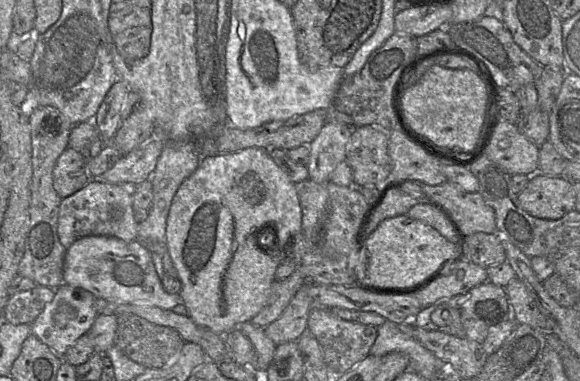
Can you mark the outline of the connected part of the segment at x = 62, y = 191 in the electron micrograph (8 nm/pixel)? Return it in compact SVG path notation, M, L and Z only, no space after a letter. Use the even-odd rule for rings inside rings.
M67 147L58 157L53 169L53 186L63 199L83 188L89 180L86 159L71 147Z

